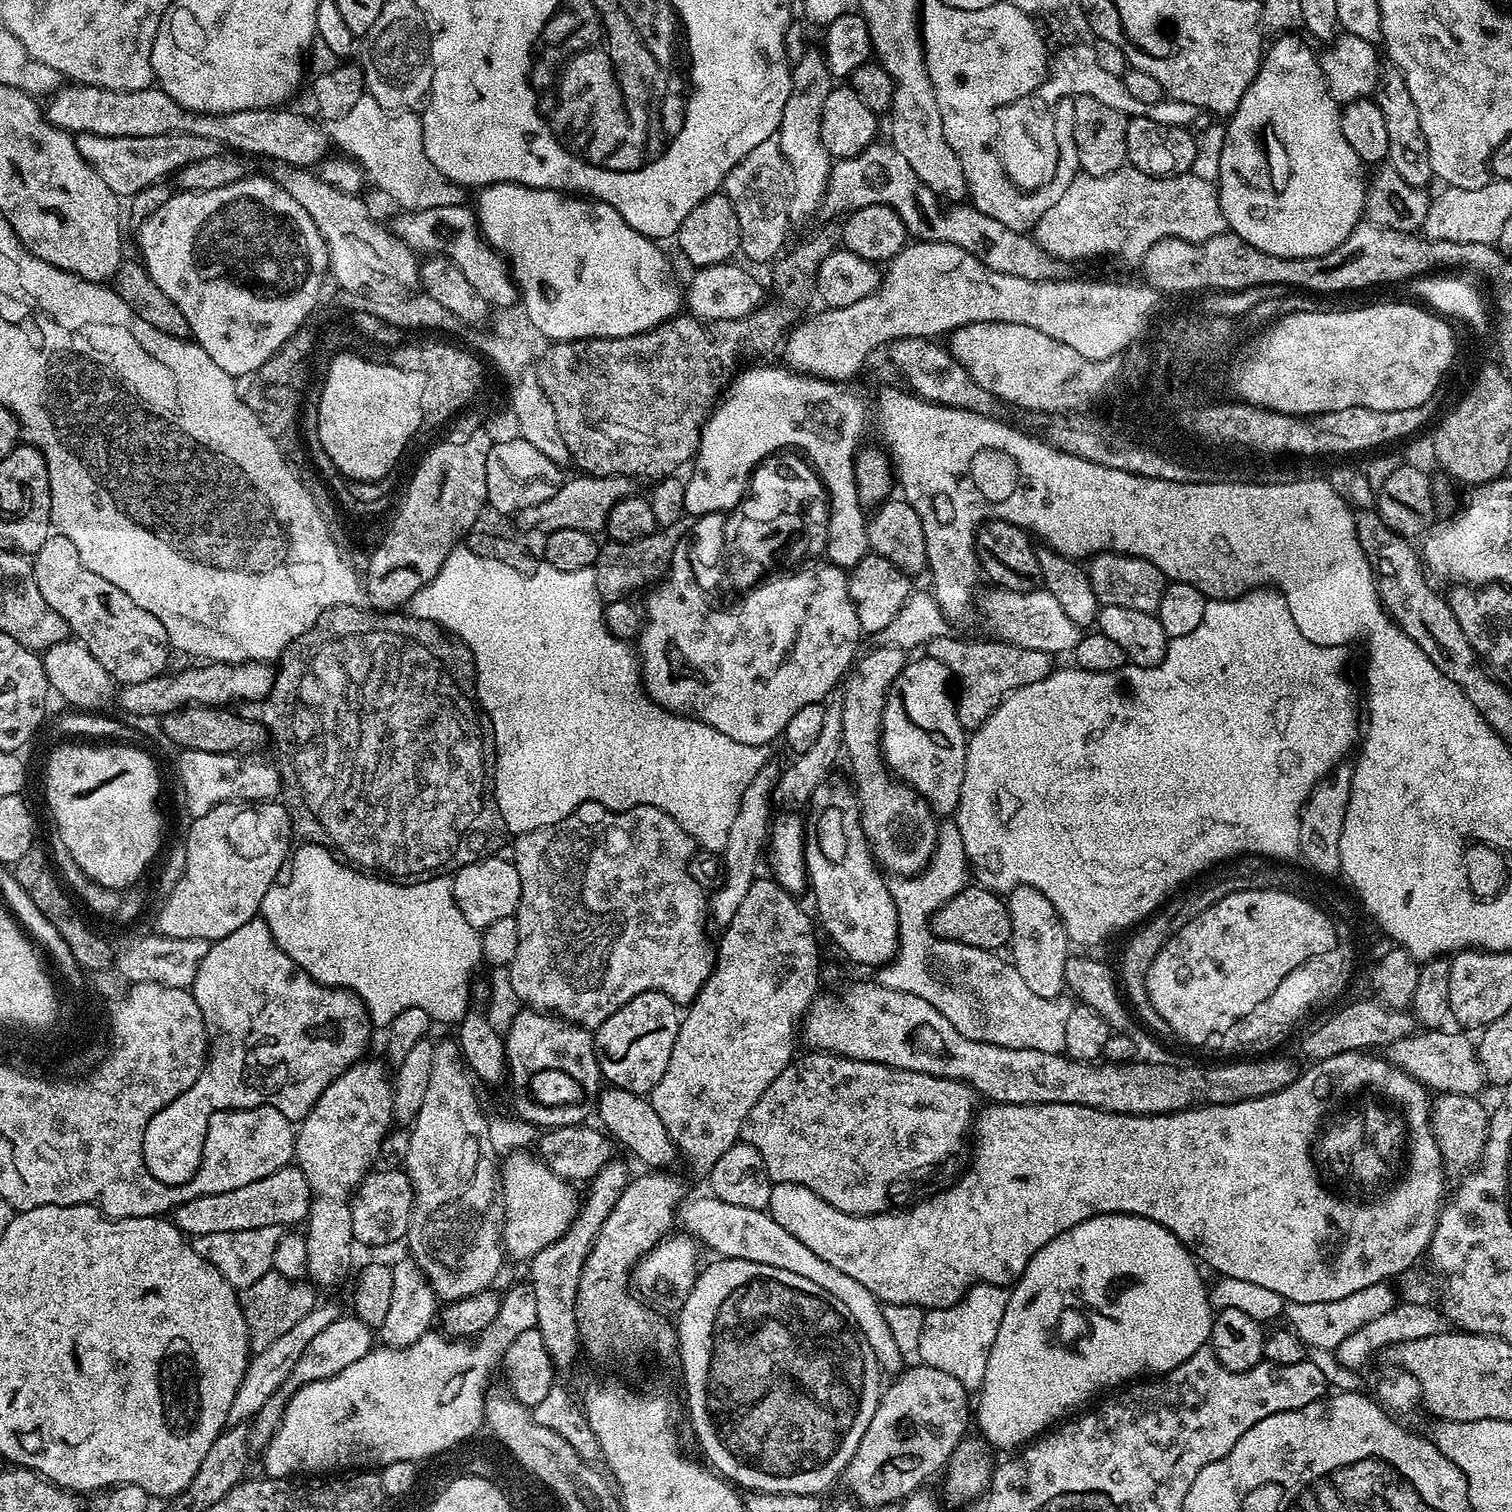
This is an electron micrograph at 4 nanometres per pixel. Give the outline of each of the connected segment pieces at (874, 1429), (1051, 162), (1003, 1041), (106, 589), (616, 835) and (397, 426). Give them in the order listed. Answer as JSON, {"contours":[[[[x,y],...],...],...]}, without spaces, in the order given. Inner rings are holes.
{"contours":[[[[921,1362],[895,1377],[892,1385],[885,1387],[880,1394],[880,1401],[874,1410],[874,1418],[870,1426],[866,1426],[866,1434],[862,1434],[862,1442],[858,1442],[858,1450],[850,1458],[842,1473],[842,1484],[852,1491],[851,1499],[857,1505],[865,1504],[868,1510],[874,1510],[883,1504],[894,1504],[904,1501],[911,1492],[917,1491],[932,1475],[939,1473],[947,1465],[954,1450],[965,1439],[970,1428],[969,1389],[964,1388],[956,1378],[943,1373],[934,1366]]],[[[1032,84],[1028,92],[1020,92],[1020,96],[992,108],[992,144],[996,144],[996,156],[1000,156],[1000,172],[1020,192],[1036,192],[1036,188],[1044,188],[1056,176],[1056,164],[1060,164],[1054,143],[1058,129],[1056,111],[1043,97],[1040,84]]],[[[954,820],[943,821],[930,863],[915,876],[893,875],[888,880],[890,898],[894,898],[894,910],[898,910],[900,945],[896,957],[875,973],[875,983],[926,998],[930,1006],[971,1041],[1063,1053],[1067,1021],[1076,1005],[1069,995],[1041,998],[1023,981],[1022,974],[1009,959],[932,933],[932,914],[969,887],[971,880],[971,865],[966,858],[961,831]]],[[[48,535],[31,561],[34,582],[38,582],[42,598],[57,614],[62,614],[69,633],[98,658],[102,670],[110,673],[117,685],[150,682],[150,678],[165,675],[170,653],[166,626],[150,610],[142,610],[134,598],[122,594],[118,586],[94,574],[94,570],[86,570],[68,538]]],[[[587,801],[576,808],[569,816],[562,819],[557,826],[539,828],[515,837],[516,856],[514,863],[518,878],[522,882],[522,894],[516,907],[518,926],[518,950],[514,953],[512,963],[507,966],[510,982],[514,985],[514,994],[518,994],[521,1005],[537,1012],[546,1012],[569,1020],[571,1024],[580,1024],[583,1028],[599,1028],[614,1010],[626,1006],[630,998],[638,998],[643,992],[661,992],[669,996],[678,1006],[687,1006],[702,990],[706,978],[716,965],[714,944],[708,941],[704,933],[705,913],[708,910],[708,896],[703,892],[700,880],[690,876],[689,860],[694,856],[694,841],[682,826],[667,812],[660,812],[652,805],[638,805],[624,811],[609,810],[598,801]]],[[[336,354],[331,358],[332,365],[324,376],[320,388],[320,405],[318,410],[318,438],[330,454],[330,462],[348,480],[366,480],[380,482],[380,479],[395,466],[404,452],[404,447],[412,440],[412,435],[420,428],[424,420],[425,378],[421,372],[411,368],[399,368],[390,362],[379,364],[376,360],[363,360],[360,356],[342,356]]]]}

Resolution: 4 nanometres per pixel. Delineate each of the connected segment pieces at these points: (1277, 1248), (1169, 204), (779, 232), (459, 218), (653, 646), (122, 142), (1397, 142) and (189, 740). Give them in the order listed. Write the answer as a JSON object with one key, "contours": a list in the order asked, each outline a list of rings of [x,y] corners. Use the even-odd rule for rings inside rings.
{"contours":[[[[1371,1051],[1347,1052],[1346,1054],[1334,1054],[1334,1058],[1317,1060],[1307,1065],[1308,1069],[1301,1071],[1290,1086],[1278,1090],[1269,1096],[1259,1096],[1253,1100],[1243,1100],[1233,1104],[1205,1104],[1194,1108],[1188,1108],[1184,1112],[1171,1112],[1161,1116],[1127,1116],[1126,1114],[1114,1114],[1101,1108],[1091,1108],[1090,1106],[1070,1106],[1069,1104],[993,1104],[989,1103],[988,1108],[981,1107],[974,1116],[974,1140],[976,1136],[976,1149],[972,1152],[972,1165],[968,1168],[968,1173],[961,1178],[957,1184],[949,1186],[945,1192],[940,1192],[937,1196],[932,1196],[929,1200],[924,1200],[921,1204],[916,1204],[913,1208],[908,1208],[905,1212],[892,1212],[885,1210],[877,1212],[874,1216],[851,1216],[818,1198],[814,1190],[806,1186],[797,1184],[773,1184],[770,1202],[767,1211],[771,1212],[774,1222],[778,1226],[783,1226],[785,1230],[790,1230],[802,1246],[807,1246],[809,1250],[814,1250],[822,1262],[830,1262],[830,1266],[842,1270],[842,1274],[850,1274],[857,1282],[862,1282],[870,1294],[874,1294],[883,1305],[897,1304],[898,1306],[914,1306],[923,1310],[933,1308],[945,1308],[954,1306],[964,1295],[976,1284],[1003,1284],[1005,1286],[1015,1285],[1020,1279],[1021,1274],[1026,1270],[1030,1258],[1046,1242],[1058,1238],[1066,1230],[1078,1226],[1078,1222],[1086,1222],[1086,1218],[1091,1216],[1101,1216],[1102,1214],[1130,1214],[1131,1216],[1141,1216],[1150,1218],[1166,1230],[1170,1230],[1174,1235],[1187,1246],[1189,1252],[1196,1257],[1201,1265],[1210,1267],[1221,1277],[1230,1279],[1241,1279],[1245,1282],[1252,1282],[1255,1285],[1264,1286],[1267,1290],[1274,1290],[1274,1293],[1282,1296],[1287,1302],[1329,1302],[1338,1298],[1345,1298],[1356,1290],[1365,1289],[1374,1283],[1391,1281],[1400,1272],[1413,1267],[1417,1263],[1416,1259],[1423,1257],[1428,1249],[1428,1244],[1432,1240],[1432,1235],[1436,1229],[1436,1219],[1440,1216],[1440,1210],[1446,1200],[1444,1192],[1444,1172],[1446,1165],[1440,1153],[1440,1147],[1432,1148],[1436,1141],[1432,1135],[1430,1120],[1427,1115],[1416,1116],[1410,1124],[1410,1140],[1412,1136],[1412,1161],[1408,1164],[1408,1169],[1404,1172],[1404,1177],[1400,1181],[1395,1181],[1396,1188],[1388,1192],[1380,1200],[1380,1204],[1355,1204],[1352,1200],[1340,1201],[1338,1197],[1327,1192],[1320,1185],[1320,1180],[1316,1177],[1316,1168],[1312,1165],[1312,1156],[1308,1150],[1312,1146],[1312,1138],[1320,1128],[1320,1119],[1332,1108],[1334,1096],[1332,1089],[1340,1090],[1342,1093],[1352,1096],[1363,1093],[1364,1087],[1371,1083],[1383,1083],[1383,1090],[1389,1095],[1406,1095],[1412,1102],[1418,1100],[1427,1101],[1430,1096],[1430,1089],[1422,1082],[1418,1082],[1410,1074],[1406,1074],[1398,1066],[1394,1066],[1383,1055],[1373,1054]]],[[[1125,166],[1114,174],[1105,176],[1085,176],[1078,174],[1070,186],[1062,193],[1062,198],[1038,218],[1034,229],[1036,245],[1047,256],[1055,260],[1071,262],[1071,260],[1096,260],[1099,256],[1117,256],[1132,266],[1139,265],[1146,250],[1154,246],[1154,242],[1173,236],[1194,244],[1206,242],[1206,238],[1214,238],[1226,230],[1224,215],[1220,209],[1220,193],[1217,185],[1212,184],[1192,172],[1181,172],[1179,176],[1147,176],[1142,170]]],[[[773,138],[754,146],[754,150],[730,170],[722,192],[730,198],[734,214],[738,214],[740,252],[756,264],[767,265],[775,261],[786,248],[784,243],[792,224],[790,202],[794,198],[794,174],[790,174],[790,162],[786,162],[786,154],[782,154],[779,139]]],[[[464,204],[434,206],[433,209],[418,209],[416,211],[397,211],[397,216],[390,223],[390,231],[417,254],[444,256],[453,260],[466,274],[470,286],[486,298],[493,309],[508,310],[518,300],[518,289],[512,273],[499,252],[489,246],[487,240],[480,234],[480,226],[476,222],[476,213]],[[424,252],[424,253],[423,253]]],[[[684,539],[678,542],[674,550],[671,568],[667,575],[663,577],[649,591],[648,601],[643,601],[642,611],[644,614],[644,626],[638,633],[638,657],[640,673],[643,676],[644,688],[653,702],[660,704],[666,711],[680,713],[682,716],[692,717],[708,724],[715,730],[721,731],[727,737],[736,742],[748,744],[748,746],[768,746],[771,740],[779,741],[786,730],[786,722],[802,710],[802,706],[819,704],[828,696],[848,676],[850,669],[857,659],[858,651],[856,647],[860,644],[862,633],[858,614],[854,610],[854,602],[850,598],[848,589],[848,572],[836,564],[821,562],[821,564],[812,564],[809,568],[797,567],[797,572],[788,572],[785,576],[772,576],[760,580],[743,593],[733,608],[712,608],[712,604],[706,593],[699,588],[695,581],[694,573],[691,570],[690,558],[688,557],[689,541]]],[[[75,133],[78,153],[97,171],[99,177],[120,198],[131,198],[146,186],[161,183],[187,164],[214,158],[221,144],[194,134],[154,134],[146,138],[110,138],[102,134]],[[169,175],[169,176],[168,176]],[[168,176],[168,177],[164,177]]],[[[1388,62],[1381,67],[1380,76],[1376,79],[1374,99],[1382,110],[1382,119],[1386,122],[1386,135],[1390,141],[1387,163],[1410,186],[1427,189],[1434,177],[1430,166],[1430,150],[1426,146],[1426,134],[1422,134],[1422,122],[1418,122],[1418,106],[1414,106],[1414,98],[1410,98],[1410,90],[1406,90],[1404,75],[1395,64]]],[[[197,704],[167,713],[160,722],[165,738],[170,743],[177,744],[177,749],[190,752],[202,750],[206,754],[256,754],[261,751],[259,748],[270,740],[270,733],[261,721],[259,724],[256,720],[247,720],[228,706]]]]}

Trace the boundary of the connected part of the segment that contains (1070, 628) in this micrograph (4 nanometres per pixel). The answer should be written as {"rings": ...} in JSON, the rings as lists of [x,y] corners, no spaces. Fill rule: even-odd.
{"rings":[[[989,587],[984,601],[979,601],[978,610],[984,615],[988,628],[993,637],[999,638],[1005,644],[1017,644],[1030,650],[1042,650],[1059,654],[1059,652],[1075,653],[1082,630],[1058,606],[1054,594],[1043,590],[1035,592],[1015,592],[1005,588]]]}

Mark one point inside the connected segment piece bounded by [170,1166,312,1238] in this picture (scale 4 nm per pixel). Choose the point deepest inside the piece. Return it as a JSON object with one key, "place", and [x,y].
{"place":[282,1198]}

